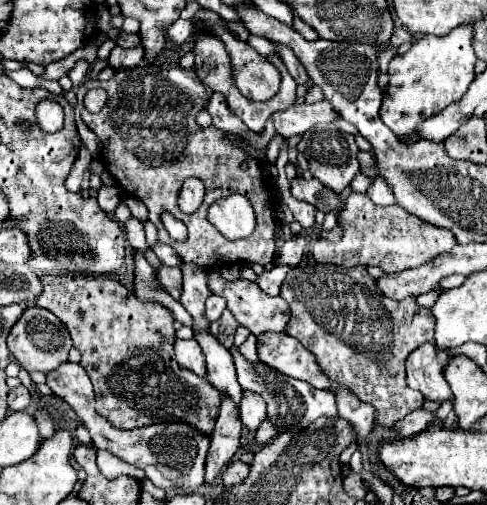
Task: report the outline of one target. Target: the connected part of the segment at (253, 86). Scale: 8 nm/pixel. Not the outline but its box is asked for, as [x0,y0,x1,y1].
[210,24,280,100]

